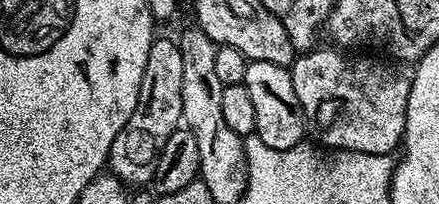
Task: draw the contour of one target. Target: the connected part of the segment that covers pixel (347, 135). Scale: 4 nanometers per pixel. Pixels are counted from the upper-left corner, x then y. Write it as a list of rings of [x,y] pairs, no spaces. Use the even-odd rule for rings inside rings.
[[[335,47],[319,48],[300,52],[289,66],[293,79],[293,91],[297,91],[297,103],[301,103],[303,108],[305,125],[310,136],[312,133],[320,141],[318,142],[320,146],[328,145],[328,150],[331,151],[390,154],[398,150],[407,122],[411,77],[403,74],[398,64],[388,63],[386,60],[374,61],[371,58],[374,56],[371,55],[348,55]]]

